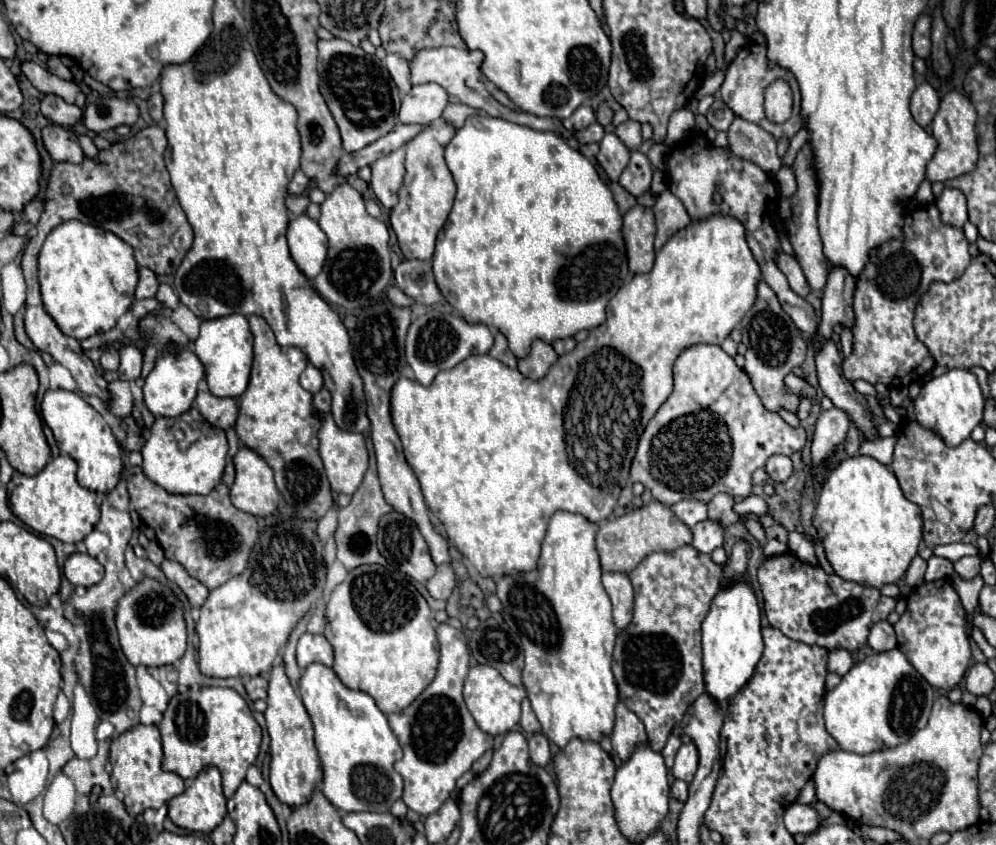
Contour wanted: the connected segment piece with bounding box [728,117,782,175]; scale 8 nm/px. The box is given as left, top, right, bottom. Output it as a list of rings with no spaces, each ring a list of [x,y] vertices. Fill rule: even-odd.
[[[740,117],[728,129],[728,147],[734,155],[756,163],[770,175],[776,175],[782,167],[782,159],[776,153],[776,139],[756,123]]]

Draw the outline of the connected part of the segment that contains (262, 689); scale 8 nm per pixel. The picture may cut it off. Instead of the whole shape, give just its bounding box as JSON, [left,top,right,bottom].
[244,677,268,701]

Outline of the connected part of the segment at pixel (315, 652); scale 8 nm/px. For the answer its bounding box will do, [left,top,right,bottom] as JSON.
[296,633,332,669]

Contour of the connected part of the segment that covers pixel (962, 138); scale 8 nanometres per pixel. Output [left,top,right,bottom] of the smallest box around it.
[928,91,978,181]

